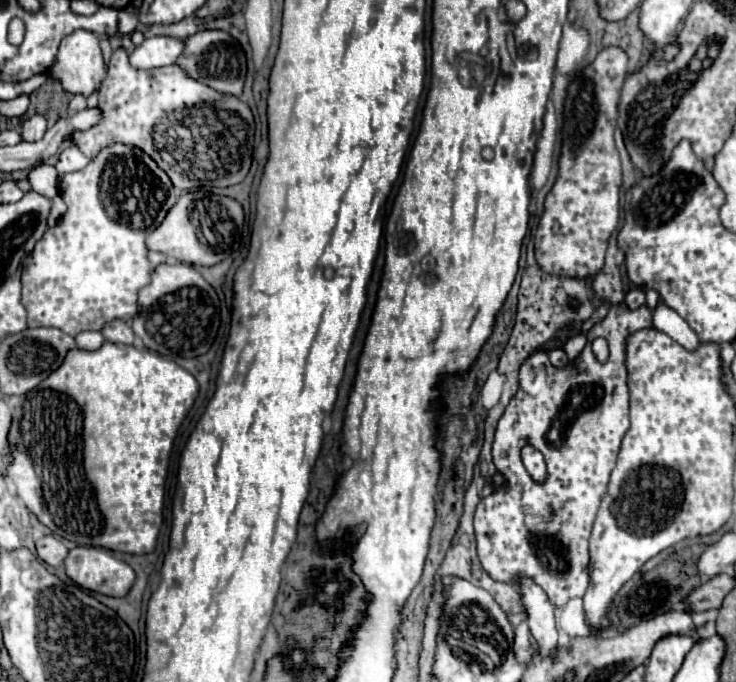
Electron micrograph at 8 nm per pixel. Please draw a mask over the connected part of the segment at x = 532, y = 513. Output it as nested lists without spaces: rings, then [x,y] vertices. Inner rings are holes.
[[[613,304],[607,316],[595,324],[587,334],[587,344],[583,352],[565,368],[551,366],[545,352],[531,354],[519,374],[519,390],[511,398],[505,414],[499,420],[495,440],[493,440],[493,462],[501,474],[505,474],[505,488],[497,490],[489,498],[483,498],[475,512],[475,536],[477,536],[477,552],[483,568],[491,578],[509,582],[513,574],[525,574],[533,578],[549,596],[555,606],[563,606],[567,600],[583,596],[589,584],[589,550],[587,540],[591,534],[591,526],[605,496],[609,474],[615,466],[617,452],[621,440],[629,428],[629,388],[627,388],[627,368],[625,368],[625,340],[629,334],[651,328],[651,308],[639,306],[637,310],[629,310],[627,304]],[[597,336],[609,338],[609,360],[605,364],[597,362],[591,352],[591,342]],[[531,444],[537,448],[547,460],[547,480],[545,484],[535,484],[531,476],[523,476],[521,448]]]

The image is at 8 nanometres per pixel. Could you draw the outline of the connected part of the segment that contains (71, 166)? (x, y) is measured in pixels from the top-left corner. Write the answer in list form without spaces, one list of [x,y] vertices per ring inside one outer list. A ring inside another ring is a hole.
[[[67,146],[67,148],[61,152],[55,168],[57,168],[59,174],[65,174],[65,172],[81,170],[81,168],[85,168],[87,164],[89,164],[87,158],[77,150],[77,146]]]

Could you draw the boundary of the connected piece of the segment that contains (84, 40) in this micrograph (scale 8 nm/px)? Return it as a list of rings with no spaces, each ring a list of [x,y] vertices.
[[[75,30],[73,34],[65,36],[59,44],[55,62],[47,68],[47,74],[59,80],[67,92],[89,96],[105,78],[105,64],[103,64],[103,56],[99,48],[99,38],[89,30]]]

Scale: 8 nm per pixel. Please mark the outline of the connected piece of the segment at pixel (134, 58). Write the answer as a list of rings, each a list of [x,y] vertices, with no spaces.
[[[155,36],[145,38],[141,46],[135,48],[135,52],[129,56],[131,66],[135,68],[157,68],[173,64],[185,50],[185,40],[171,38],[171,36]]]

